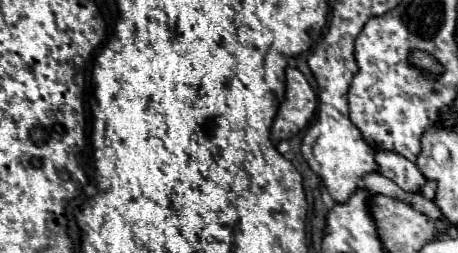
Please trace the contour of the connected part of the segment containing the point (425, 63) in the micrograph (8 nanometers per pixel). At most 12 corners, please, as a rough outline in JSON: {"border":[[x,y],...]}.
{"border":[[412,53],[410,63],[440,73],[442,67],[428,53]]}

